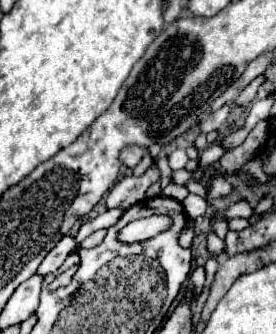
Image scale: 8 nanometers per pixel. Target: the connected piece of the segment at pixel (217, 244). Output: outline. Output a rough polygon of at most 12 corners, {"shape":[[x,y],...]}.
{"shape":[[215,233],[207,235],[207,247],[213,257],[219,257],[223,249],[223,239]]}

